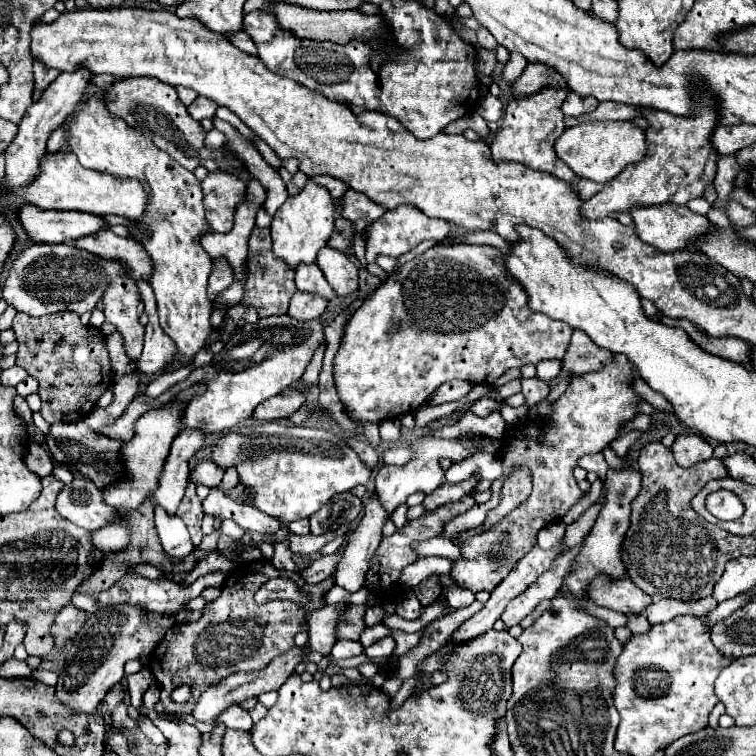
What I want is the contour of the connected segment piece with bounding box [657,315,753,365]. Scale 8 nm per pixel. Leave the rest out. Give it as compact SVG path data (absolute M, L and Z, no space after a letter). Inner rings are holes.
M659 315L657 319L665 325L669 325L669 327L683 327L687 331L687 335L699 347L703 347L703 351L707 351L711 355L717 355L717 357L723 357L723 359L729 359L729 361L735 361L735 363L741 363L741 365L749 365L749 361L751 361L753 347L749 347L749 343L745 343L741 339L705 335L705 331L701 331L697 325L693 325L685 319L669 319L665 315Z

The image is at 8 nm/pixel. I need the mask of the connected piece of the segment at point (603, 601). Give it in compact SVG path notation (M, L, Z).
M597 577L589 589L589 597L607 609L619 611L623 615L639 615L649 607L649 601L653 601L645 591L641 591L631 579L619 579L609 581Z

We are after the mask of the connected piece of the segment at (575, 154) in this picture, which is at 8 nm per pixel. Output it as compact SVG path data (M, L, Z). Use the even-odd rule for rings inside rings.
M629 121L581 123L563 131L555 143L555 153L577 177L591 179L595 183L607 183L619 175L627 163L635 163L645 157L645 135Z

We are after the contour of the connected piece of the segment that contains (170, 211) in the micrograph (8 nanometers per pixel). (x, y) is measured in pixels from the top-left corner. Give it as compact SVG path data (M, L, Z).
M105 93L89 95L83 101L79 113L75 113L67 121L67 143L83 167L111 173L111 175L121 177L121 179L131 177L131 179L137 179L143 183L143 187L149 195L149 207L147 207L145 217L139 223L151 233L149 241L143 241L143 247L147 249L147 253L151 255L153 265L155 265L155 271L153 271L149 283L151 283L155 297L157 297L159 325L165 331L165 335L169 335L175 341L177 351L185 359L193 361L195 353L205 347L209 335L213 333L213 327L209 321L211 311L213 311L213 303L207 297L207 277L211 273L211 257L209 257L209 253L203 251L203 247L199 243L201 237L207 233L213 233L213 229L209 227L209 223L205 223L201 181L191 171L181 167L169 153L155 147L155 143L149 137L143 137L139 131L131 129L125 121L111 117L111 113L105 105Z

